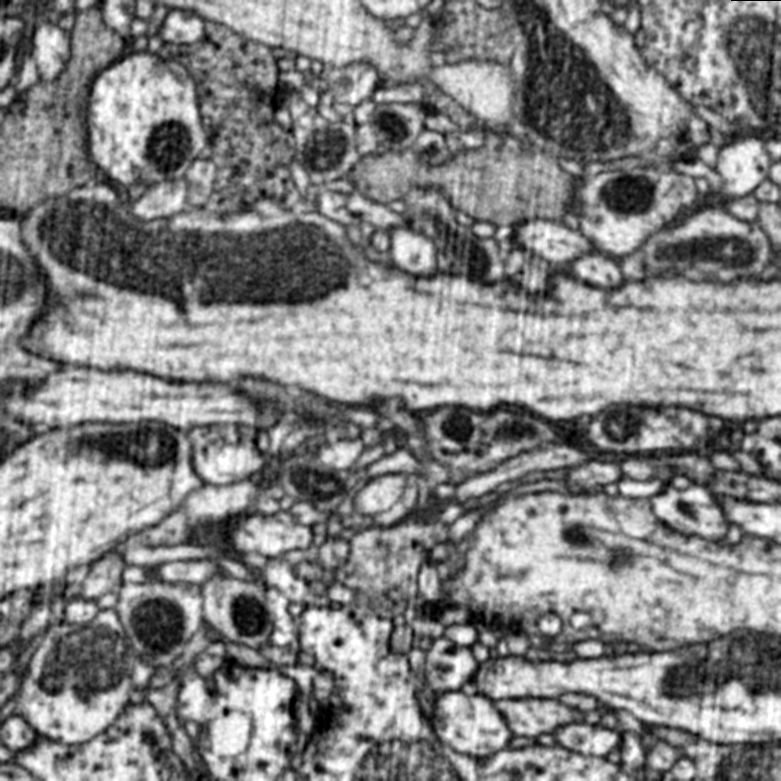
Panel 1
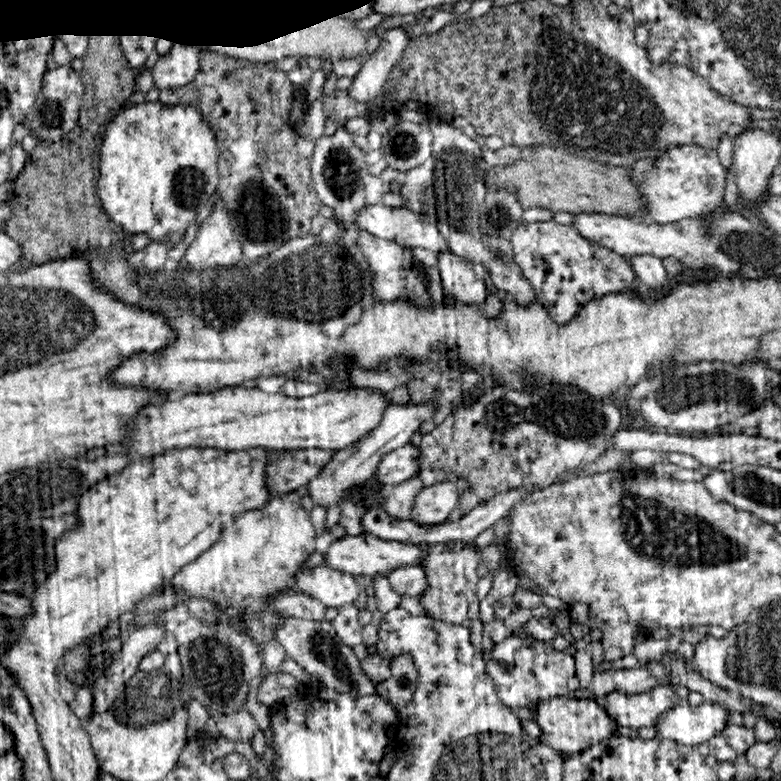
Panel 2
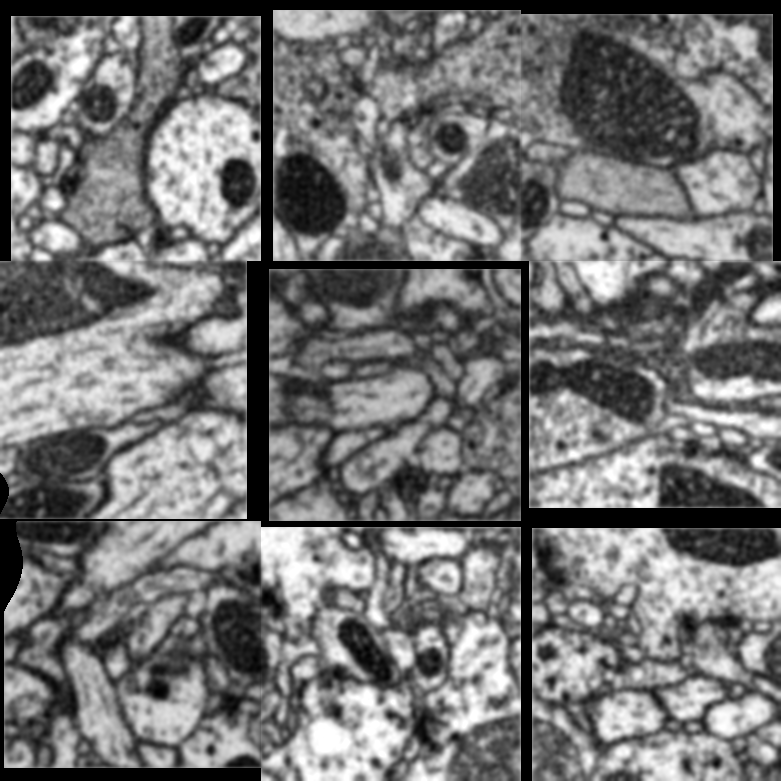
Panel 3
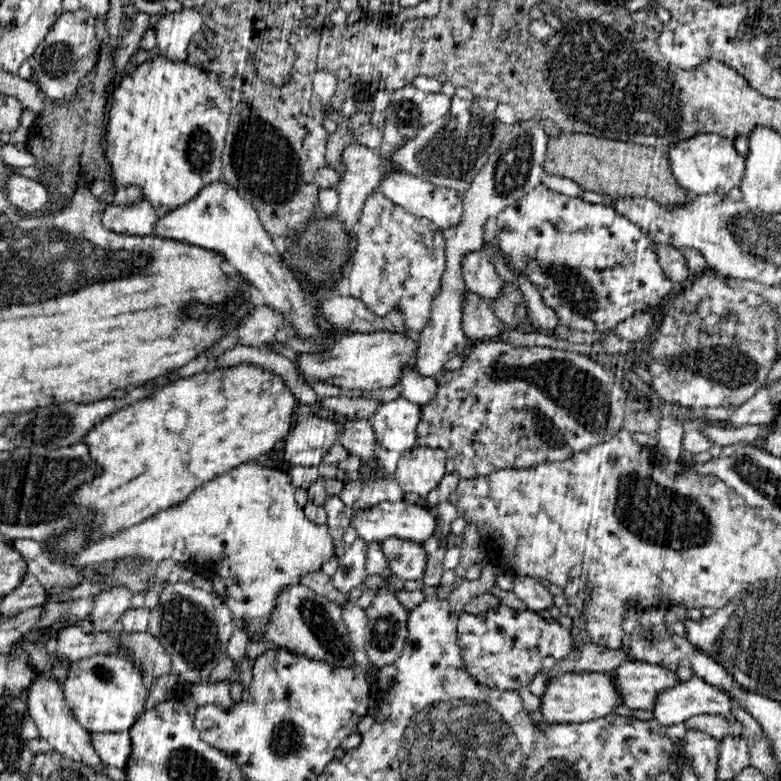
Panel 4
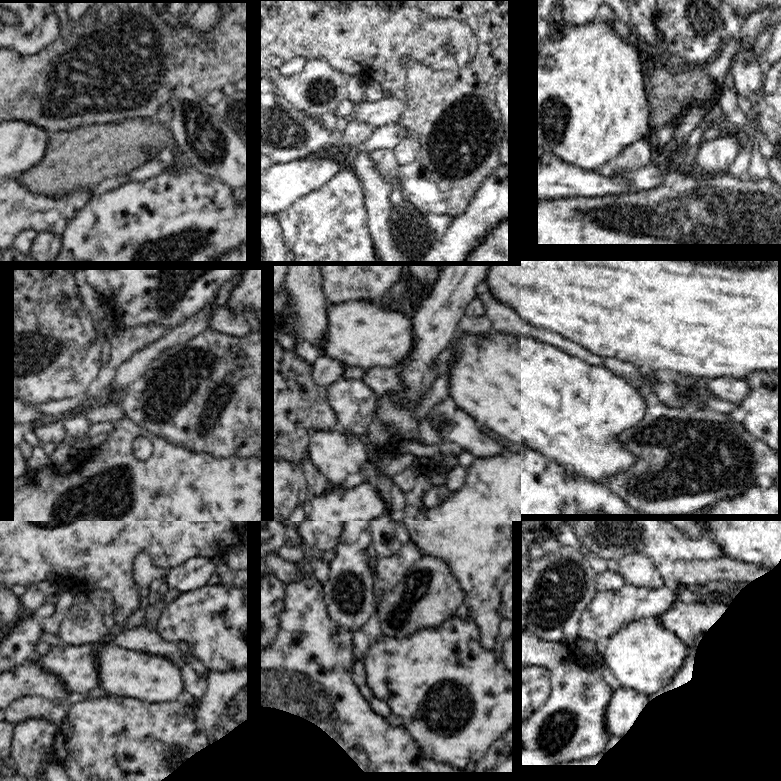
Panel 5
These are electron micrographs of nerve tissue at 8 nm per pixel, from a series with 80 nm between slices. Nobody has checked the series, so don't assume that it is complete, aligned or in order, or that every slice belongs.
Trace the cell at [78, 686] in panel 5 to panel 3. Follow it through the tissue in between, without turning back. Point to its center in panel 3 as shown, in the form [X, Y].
[687, 702]

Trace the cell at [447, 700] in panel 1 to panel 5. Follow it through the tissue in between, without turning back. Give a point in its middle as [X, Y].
[124, 673]

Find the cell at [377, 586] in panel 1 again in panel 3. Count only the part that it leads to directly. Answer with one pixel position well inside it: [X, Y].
[480, 567]

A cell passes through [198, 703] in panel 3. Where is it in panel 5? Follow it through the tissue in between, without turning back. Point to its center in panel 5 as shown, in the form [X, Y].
[643, 656]

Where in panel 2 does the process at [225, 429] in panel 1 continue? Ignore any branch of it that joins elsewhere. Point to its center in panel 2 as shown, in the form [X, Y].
[287, 470]

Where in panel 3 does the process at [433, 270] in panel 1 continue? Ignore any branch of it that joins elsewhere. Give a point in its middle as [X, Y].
[514, 286]

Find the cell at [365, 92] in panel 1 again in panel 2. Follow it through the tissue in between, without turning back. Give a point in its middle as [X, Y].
[373, 76]

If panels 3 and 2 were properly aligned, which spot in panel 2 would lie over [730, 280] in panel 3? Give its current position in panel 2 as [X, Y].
[690, 308]

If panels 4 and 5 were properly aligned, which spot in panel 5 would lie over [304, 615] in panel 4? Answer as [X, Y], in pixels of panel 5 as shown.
[432, 580]

